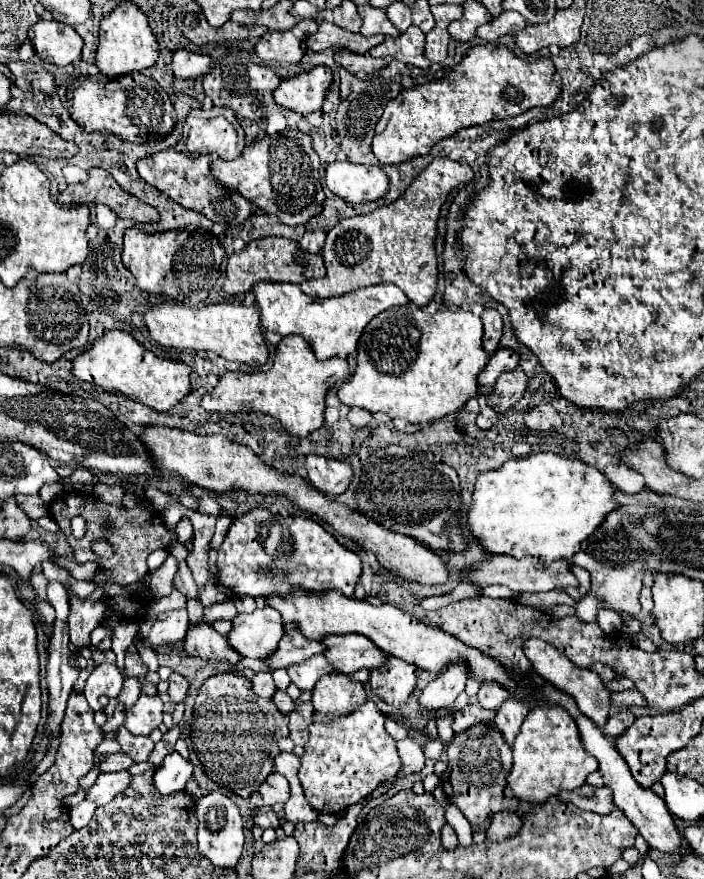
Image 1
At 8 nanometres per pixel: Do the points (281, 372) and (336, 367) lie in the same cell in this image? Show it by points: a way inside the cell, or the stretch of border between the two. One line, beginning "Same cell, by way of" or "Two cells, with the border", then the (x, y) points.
Same cell, by way of (290, 374)

